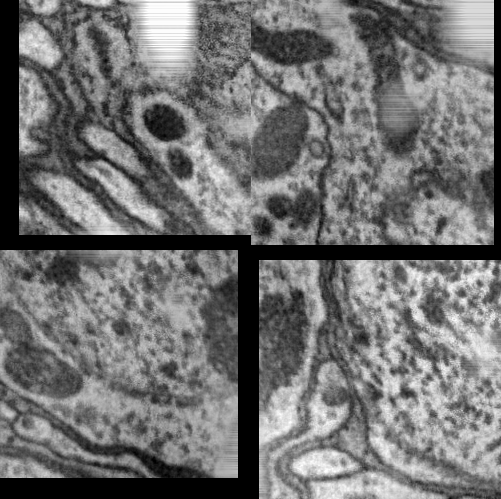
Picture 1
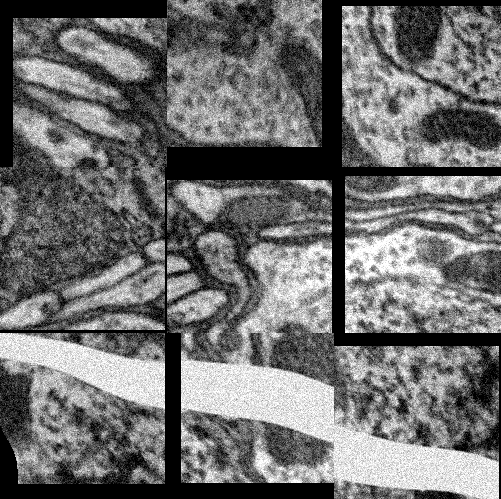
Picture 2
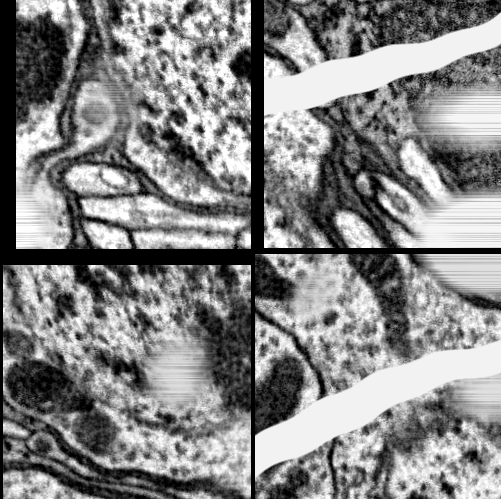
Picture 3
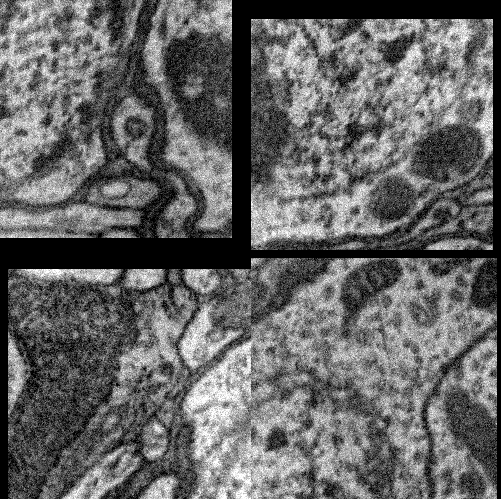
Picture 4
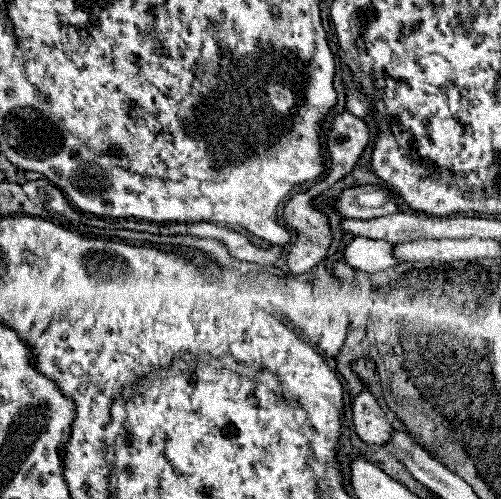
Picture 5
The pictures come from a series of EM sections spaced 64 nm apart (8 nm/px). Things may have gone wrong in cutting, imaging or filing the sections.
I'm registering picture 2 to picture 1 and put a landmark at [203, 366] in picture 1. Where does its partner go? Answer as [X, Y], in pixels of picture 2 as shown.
[324, 329]

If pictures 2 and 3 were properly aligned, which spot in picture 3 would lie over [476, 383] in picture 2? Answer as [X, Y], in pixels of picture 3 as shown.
[84, 291]

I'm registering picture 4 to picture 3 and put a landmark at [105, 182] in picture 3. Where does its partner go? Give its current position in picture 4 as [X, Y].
[131, 195]

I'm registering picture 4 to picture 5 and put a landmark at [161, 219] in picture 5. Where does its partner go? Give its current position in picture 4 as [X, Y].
[321, 238]

